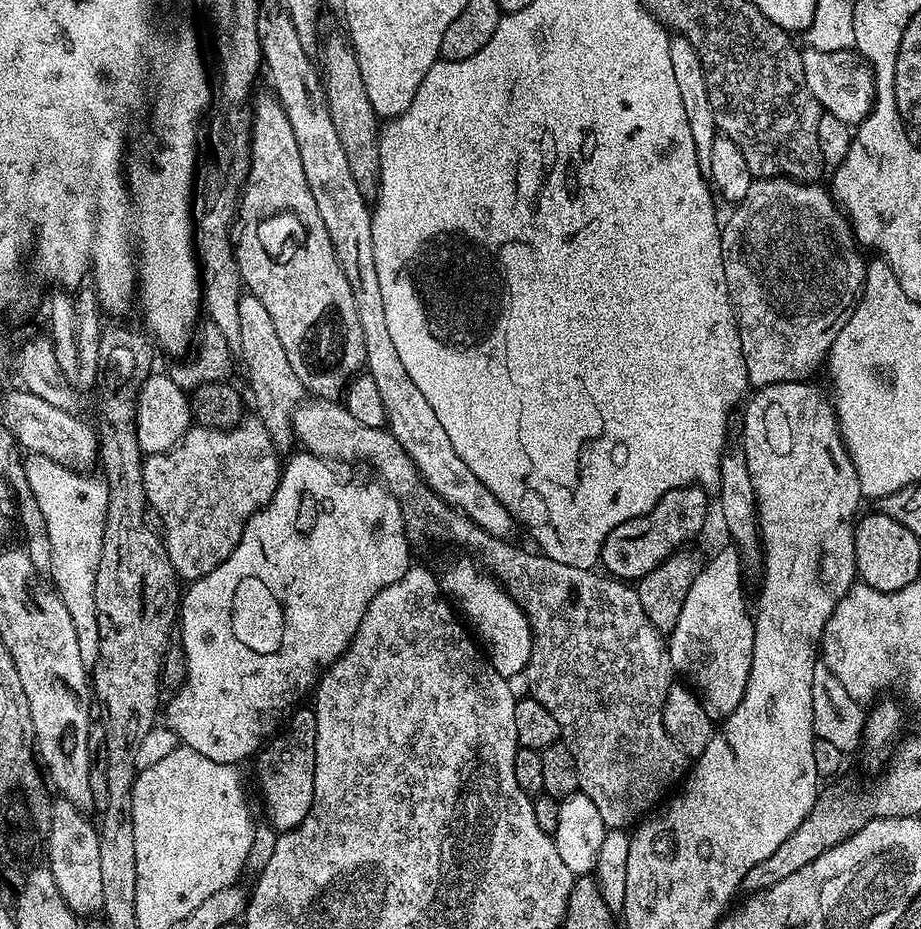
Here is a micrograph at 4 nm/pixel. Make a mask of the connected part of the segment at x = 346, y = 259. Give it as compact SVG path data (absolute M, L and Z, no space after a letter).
M284 10L265 11L257 20L257 30L263 52L262 64L266 70L268 67L268 80L272 83L271 91L280 101L286 118L290 118L290 130L294 130L294 142L298 142L298 154L302 158L302 170L306 170L310 194L314 194L314 203L318 205L318 214L322 214L326 234L330 234L330 242L334 242L338 266L342 266L342 274L346 274L346 282L350 282L350 290L354 294L354 310L358 310L358 322L362 325L366 346L366 372L372 376L382 396L386 428L398 440L402 450L406 450L421 481L441 500L473 520L479 528L486 530L486 534L511 541L512 535L518 531L516 521L506 506L502 506L498 498L494 498L494 494L474 478L470 466L458 458L458 450L454 450L442 422L438 422L438 414L434 414L430 402L426 402L426 394L414 386L414 378L406 374L406 366L402 366L402 358L398 358L398 350L394 350L394 342L390 342L386 316L382 314L382 290L378 287L378 272L374 270L370 204L355 185L325 105L321 79L317 69L312 68L313 57L304 52L294 23Z

